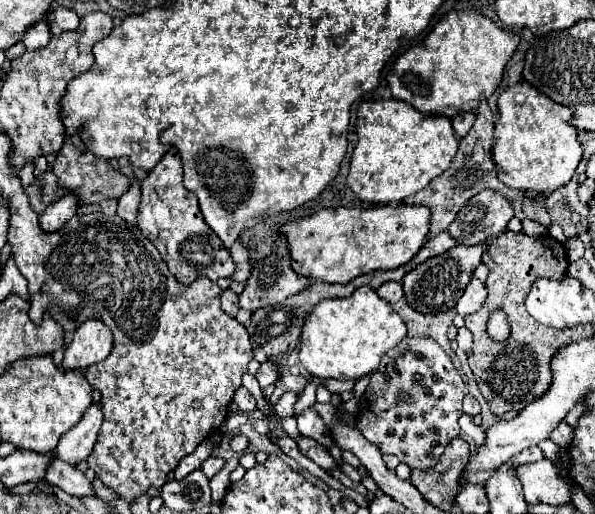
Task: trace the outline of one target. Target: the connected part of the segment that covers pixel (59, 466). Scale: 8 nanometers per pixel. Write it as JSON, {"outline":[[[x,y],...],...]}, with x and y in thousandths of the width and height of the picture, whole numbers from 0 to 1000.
{"outline":[[[91,891],[91,895],[84,899],[81,918],[77,918],[77,934],[81,934],[87,946],[97,946],[101,953],[108,953],[111,961],[128,965],[128,969],[158,965],[155,938],[141,926],[141,918],[134,918],[131,911],[104,899],[101,891]]]}

